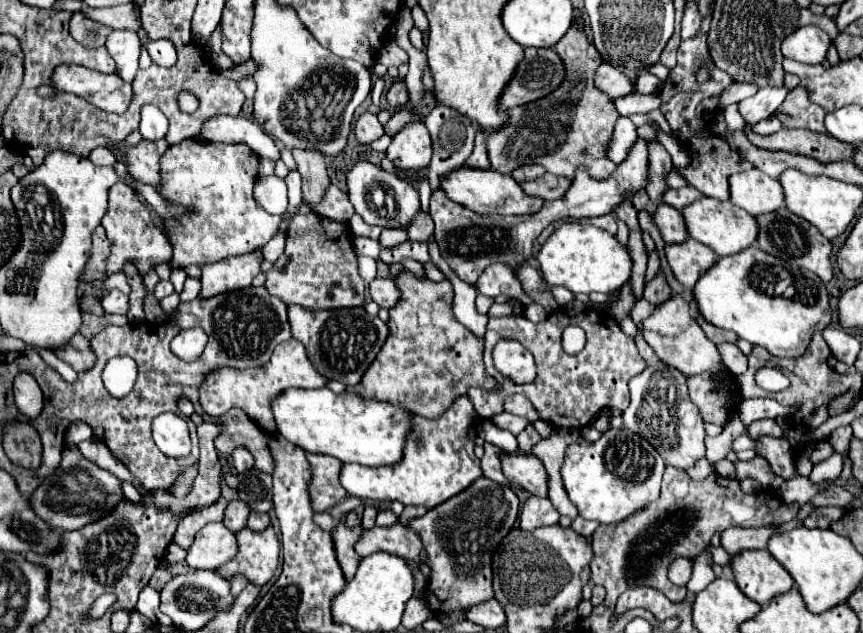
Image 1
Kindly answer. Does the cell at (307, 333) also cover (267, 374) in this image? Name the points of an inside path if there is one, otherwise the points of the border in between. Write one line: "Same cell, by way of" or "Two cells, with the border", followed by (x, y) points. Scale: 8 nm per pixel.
Two cells, with the border (293, 338), (304, 345), (311, 364), (329, 380)

